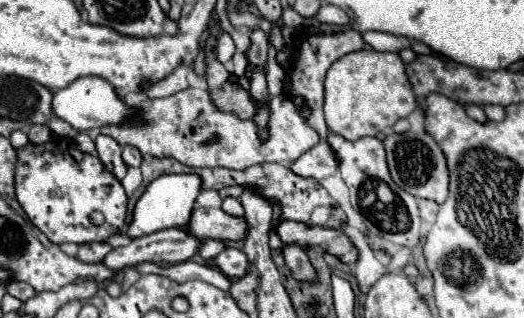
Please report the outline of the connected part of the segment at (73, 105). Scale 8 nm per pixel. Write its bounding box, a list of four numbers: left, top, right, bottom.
[53,76,133,132]

